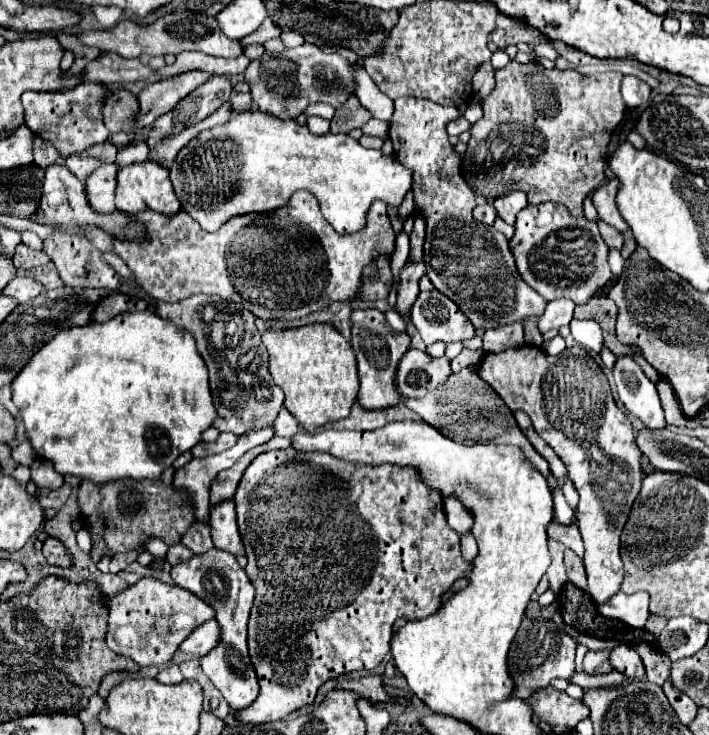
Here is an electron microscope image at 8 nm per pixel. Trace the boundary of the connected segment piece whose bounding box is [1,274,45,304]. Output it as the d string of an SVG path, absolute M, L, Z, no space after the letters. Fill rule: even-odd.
M17 274L17 276L3 288L1 294L11 296L11 298L15 298L17 302L25 304L25 302L33 300L35 296L39 296L43 290L45 290L45 288L43 288L43 284L41 284L39 280L35 280L35 278L31 278L31 276L25 276L25 274Z

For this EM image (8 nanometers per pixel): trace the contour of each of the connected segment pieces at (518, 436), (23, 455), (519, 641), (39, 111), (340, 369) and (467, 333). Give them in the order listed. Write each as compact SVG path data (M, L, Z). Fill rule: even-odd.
M463 368L459 374L453 374L441 388L437 388L437 392L431 392L429 396L423 396L423 398L407 398L405 404L413 412L423 416L425 422L435 426L443 436L449 436L451 440L461 442L461 430L463 430L463 440L465 440L465 434L471 432L473 440L477 440L477 442L491 442L491 444L497 442L497 444L519 446L521 452L525 454L525 458L529 458L531 464L547 478L549 488L551 490L557 488L557 480L551 474L547 460L543 460L543 456L531 446L531 442L525 438L525 434L521 434L521 430L513 418L513 412L503 404L503 400L497 396L497 392L493 392L493 388L489 388L489 384L485 384L469 368ZM465 430L469 430L469 432L465 432Z
M25 440L23 444L19 444L19 446L13 448L13 454L11 454L11 456L13 456L19 464L27 464L27 466L31 466L31 464L35 462L35 458L37 458L37 452L33 450L31 442Z
M523 618L519 632L509 650L509 674L515 680L513 698L529 698L535 690L551 684L553 678L571 678L575 672L575 648L577 642L561 632L551 620L529 620Z
M81 82L73 90L25 92L21 96L25 108L25 124L35 136L51 142L63 158L75 152L83 152L93 144L105 142L111 134L101 120L101 96L105 96L105 92L107 88L95 82Z
M307 324L299 328L267 330L263 344L269 352L269 372L273 382L285 392L285 408L307 430L315 432L327 422L349 414L357 392L357 362L351 344L331 324Z
M437 288L425 290L417 296L411 308L411 322L427 346L433 342L463 342L475 336L469 318Z

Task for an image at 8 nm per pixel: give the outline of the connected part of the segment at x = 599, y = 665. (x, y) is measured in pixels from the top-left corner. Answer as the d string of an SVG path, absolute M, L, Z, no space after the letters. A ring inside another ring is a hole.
M589 650L583 660L583 670L587 674L607 674L609 670L613 670L613 666L609 664L609 652L607 650L599 650L599 652Z

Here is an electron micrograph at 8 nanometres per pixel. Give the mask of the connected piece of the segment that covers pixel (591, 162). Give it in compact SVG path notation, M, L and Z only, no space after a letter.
M511 60L505 68L495 72L495 80L497 86L495 90L489 94L489 98L485 98L483 102L483 118L477 120L471 126L471 140L467 146L467 152L463 154L463 170L465 170L465 180L469 184L469 188L475 194L485 194L487 198L499 198L511 190L523 190L529 198L529 204L541 204L541 202L557 202L557 204L565 204L569 208L569 212L573 216L583 216L583 200L605 182L605 166L607 166L607 146L611 140L611 132L613 128L625 118L627 112L627 104L621 98L619 92L619 84L617 84L617 72L603 72L603 74L579 74L577 70L547 70L535 64L517 64L515 60Z

